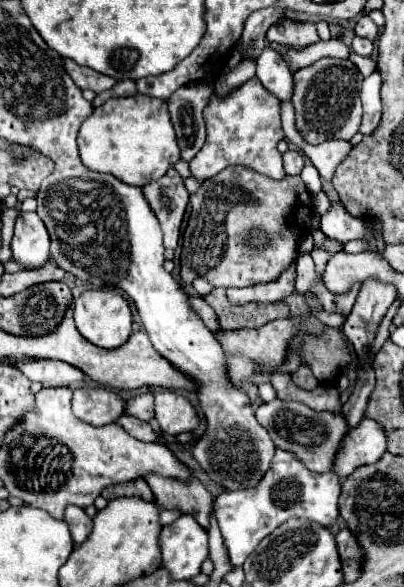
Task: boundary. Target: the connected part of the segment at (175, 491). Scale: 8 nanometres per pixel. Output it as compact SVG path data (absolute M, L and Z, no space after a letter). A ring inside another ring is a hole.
M147 475L145 481L149 483L155 501L163 509L179 509L183 513L191 513L205 529L209 529L213 495L203 487L203 483L195 475L191 475L187 481L167 479L161 475Z

